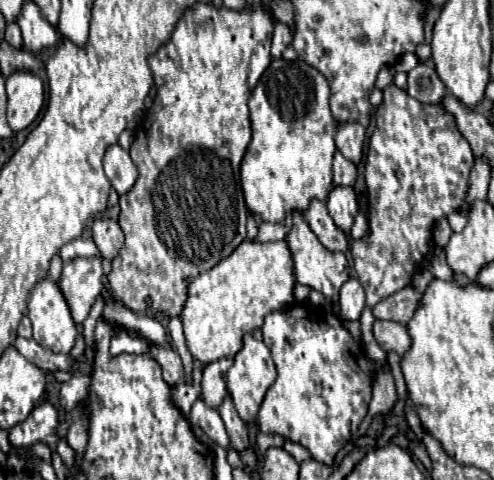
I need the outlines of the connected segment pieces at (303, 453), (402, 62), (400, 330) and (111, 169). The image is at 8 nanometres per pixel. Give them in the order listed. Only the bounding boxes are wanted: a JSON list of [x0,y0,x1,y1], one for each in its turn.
[[284,442,312,462],[394,53,419,72],[374,320,410,354],[104,144,138,196]]

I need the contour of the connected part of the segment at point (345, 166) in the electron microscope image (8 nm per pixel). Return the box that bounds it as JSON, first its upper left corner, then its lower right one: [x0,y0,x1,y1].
[334,152,356,186]

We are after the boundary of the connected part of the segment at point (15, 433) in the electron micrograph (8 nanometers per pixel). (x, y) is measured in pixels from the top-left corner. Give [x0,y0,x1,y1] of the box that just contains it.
[8,402,58,450]

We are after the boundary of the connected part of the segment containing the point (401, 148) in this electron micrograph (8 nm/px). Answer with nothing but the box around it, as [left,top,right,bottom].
[350,84,475,308]

